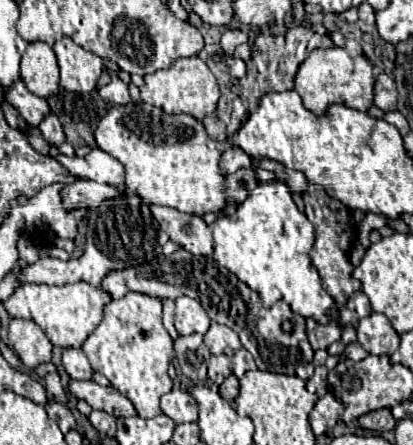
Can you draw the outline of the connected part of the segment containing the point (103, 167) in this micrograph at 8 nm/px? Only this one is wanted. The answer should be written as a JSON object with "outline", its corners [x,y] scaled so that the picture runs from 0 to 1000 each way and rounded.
{"outline":[[[228,333],[203,355],[160,355],[160,351],[145,346],[140,360],[160,378],[169,378],[174,391],[184,391],[194,400],[266,413],[266,418],[281,418],[281,422],[300,422],[300,373],[242,333]]]}

